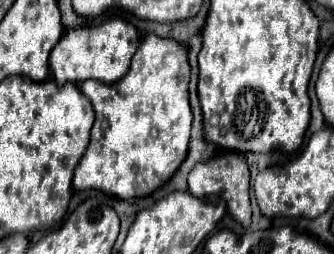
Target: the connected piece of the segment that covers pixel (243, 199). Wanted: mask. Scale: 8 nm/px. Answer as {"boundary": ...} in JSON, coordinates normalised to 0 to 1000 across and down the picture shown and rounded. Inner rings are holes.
{"boundary":[[[701,594],[647,610],[635,634],[617,634],[611,650],[587,650],[575,681],[563,689],[563,736],[569,760],[587,776],[623,776],[623,768],[653,768],[677,791],[683,839],[737,902],[754,878],[754,823],[749,823],[749,768],[743,768],[743,650],[737,626]]]}

